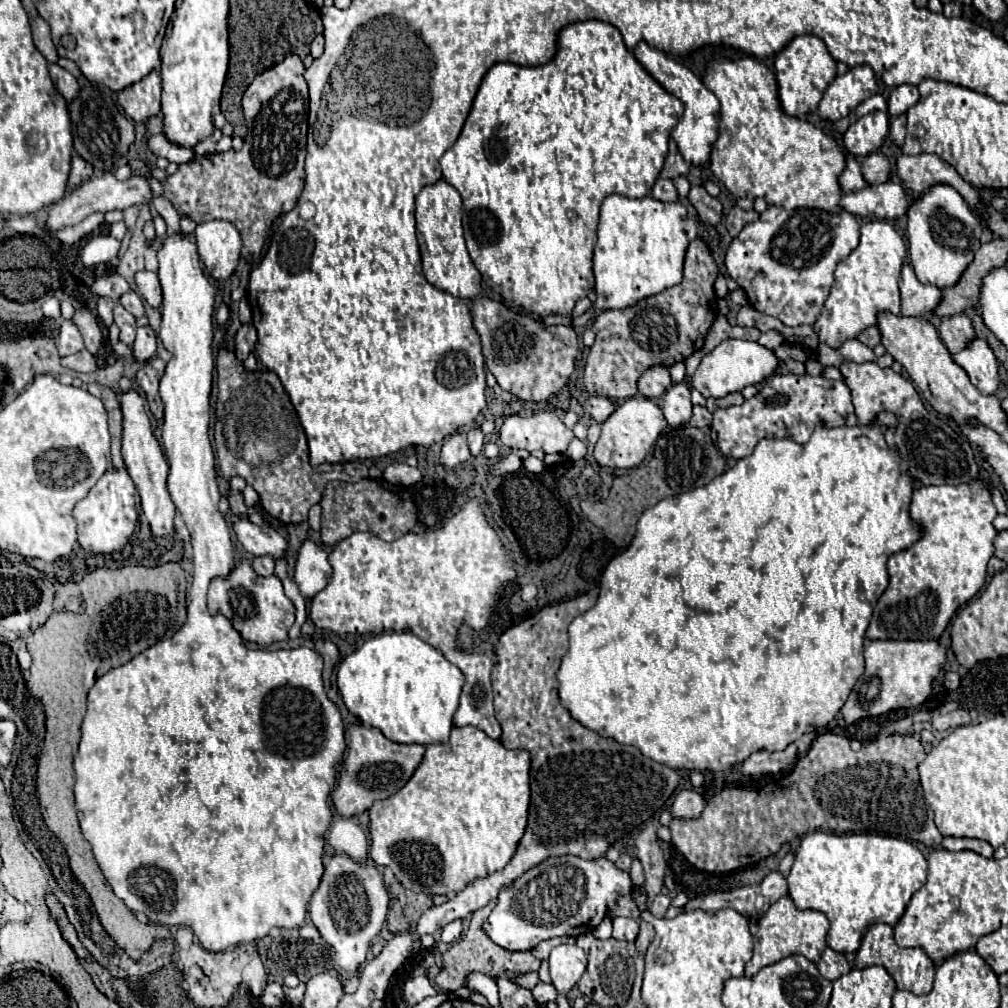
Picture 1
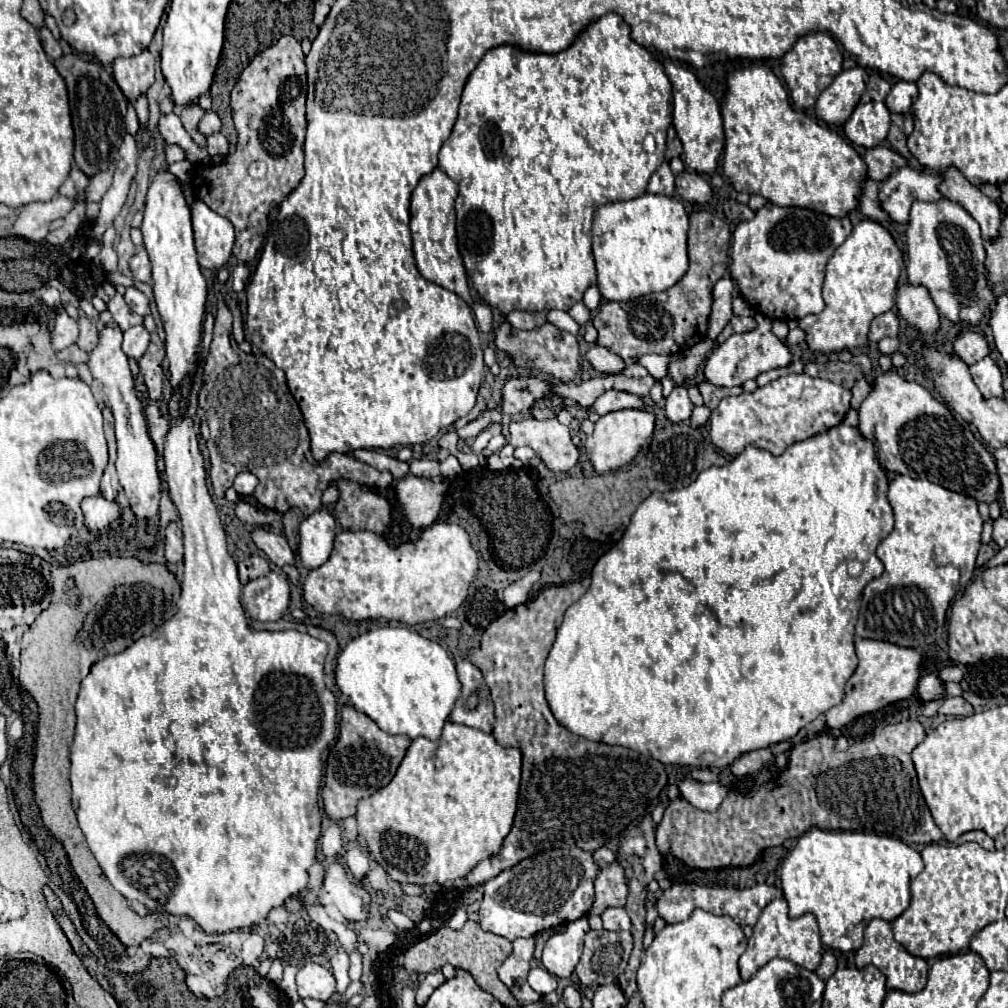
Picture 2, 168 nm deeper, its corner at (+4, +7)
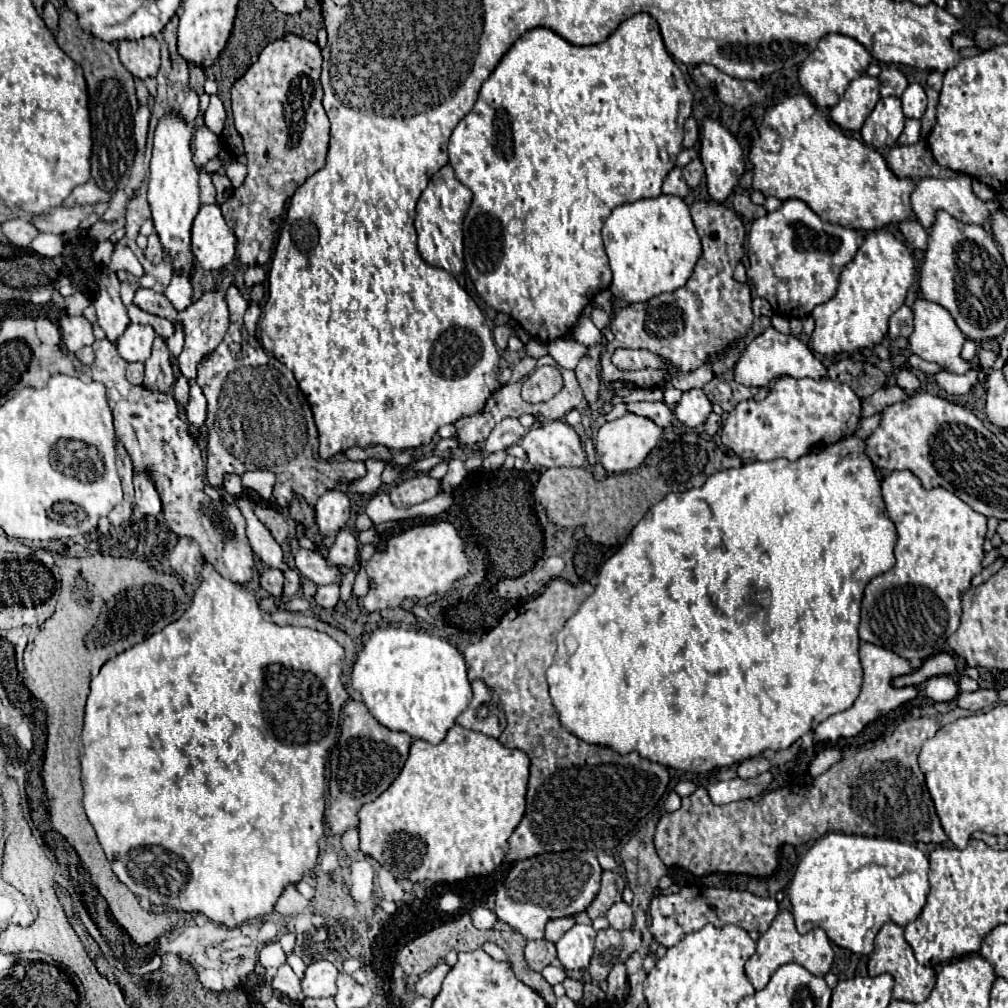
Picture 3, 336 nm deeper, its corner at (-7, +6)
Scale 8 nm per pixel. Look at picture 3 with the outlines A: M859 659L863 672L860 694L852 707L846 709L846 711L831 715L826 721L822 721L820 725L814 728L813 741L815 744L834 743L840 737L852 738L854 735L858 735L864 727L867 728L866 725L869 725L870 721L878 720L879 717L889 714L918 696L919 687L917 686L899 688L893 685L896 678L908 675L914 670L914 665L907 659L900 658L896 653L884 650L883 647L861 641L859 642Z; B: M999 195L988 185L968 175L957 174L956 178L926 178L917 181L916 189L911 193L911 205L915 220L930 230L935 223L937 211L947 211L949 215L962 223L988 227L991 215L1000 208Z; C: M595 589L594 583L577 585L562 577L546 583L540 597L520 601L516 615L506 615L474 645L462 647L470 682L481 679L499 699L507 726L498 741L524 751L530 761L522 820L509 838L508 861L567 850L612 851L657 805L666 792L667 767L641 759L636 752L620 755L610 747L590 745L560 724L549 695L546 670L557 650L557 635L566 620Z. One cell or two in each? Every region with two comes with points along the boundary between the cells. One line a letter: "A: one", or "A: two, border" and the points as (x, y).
A: one
B: two, border (971, 178), (971, 187), (980, 198), (987, 200), (995, 196)
C: one

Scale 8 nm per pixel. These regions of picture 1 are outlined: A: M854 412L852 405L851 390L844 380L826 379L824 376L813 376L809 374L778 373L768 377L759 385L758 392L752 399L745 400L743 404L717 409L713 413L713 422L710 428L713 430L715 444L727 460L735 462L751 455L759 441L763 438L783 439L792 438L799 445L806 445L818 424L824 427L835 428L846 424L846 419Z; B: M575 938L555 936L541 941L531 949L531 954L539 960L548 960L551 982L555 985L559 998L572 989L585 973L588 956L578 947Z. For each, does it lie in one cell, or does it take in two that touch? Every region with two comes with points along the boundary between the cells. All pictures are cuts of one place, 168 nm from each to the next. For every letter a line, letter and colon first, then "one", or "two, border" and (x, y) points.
A: one
B: two, border (575, 944), (557, 944), (549, 952), (548, 958)

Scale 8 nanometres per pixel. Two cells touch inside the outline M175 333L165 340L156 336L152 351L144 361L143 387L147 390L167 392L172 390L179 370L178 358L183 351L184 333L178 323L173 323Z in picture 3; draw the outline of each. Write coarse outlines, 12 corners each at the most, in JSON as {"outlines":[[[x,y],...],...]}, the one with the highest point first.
{"outlines":[[[178,323],[165,343],[169,362],[178,372],[178,358],[183,351],[184,333]],[[156,336],[144,363],[143,387],[172,390],[177,371],[165,339]]]}

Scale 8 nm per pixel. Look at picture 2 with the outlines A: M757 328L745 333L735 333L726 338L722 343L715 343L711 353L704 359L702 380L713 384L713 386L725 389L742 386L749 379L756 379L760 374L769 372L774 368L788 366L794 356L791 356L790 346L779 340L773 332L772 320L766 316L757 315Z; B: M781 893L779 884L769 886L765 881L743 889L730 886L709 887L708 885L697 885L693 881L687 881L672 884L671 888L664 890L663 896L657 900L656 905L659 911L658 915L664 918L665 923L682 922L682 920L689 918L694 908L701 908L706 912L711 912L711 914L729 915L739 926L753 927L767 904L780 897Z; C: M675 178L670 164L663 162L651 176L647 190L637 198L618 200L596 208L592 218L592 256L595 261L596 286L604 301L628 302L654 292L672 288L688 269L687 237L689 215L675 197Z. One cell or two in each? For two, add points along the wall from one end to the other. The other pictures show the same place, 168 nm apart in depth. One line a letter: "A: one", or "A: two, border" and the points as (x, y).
A: one
B: one
C: two, border (646, 191), (660, 193), (673, 196)

